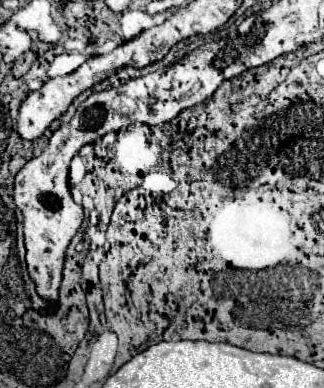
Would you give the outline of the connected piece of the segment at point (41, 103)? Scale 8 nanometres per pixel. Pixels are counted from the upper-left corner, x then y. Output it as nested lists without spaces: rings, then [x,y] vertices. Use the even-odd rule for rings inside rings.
[[[93,60],[81,64],[75,72],[67,74],[67,76],[59,76],[59,78],[51,78],[43,84],[41,90],[31,92],[23,102],[21,102],[21,110],[19,110],[19,118],[17,118],[17,132],[21,138],[39,138],[43,136],[43,132],[49,128],[49,124],[53,120],[57,120],[67,108],[69,104],[87,88],[91,88],[93,84],[101,82],[105,78],[103,74],[103,66],[93,66]]]

